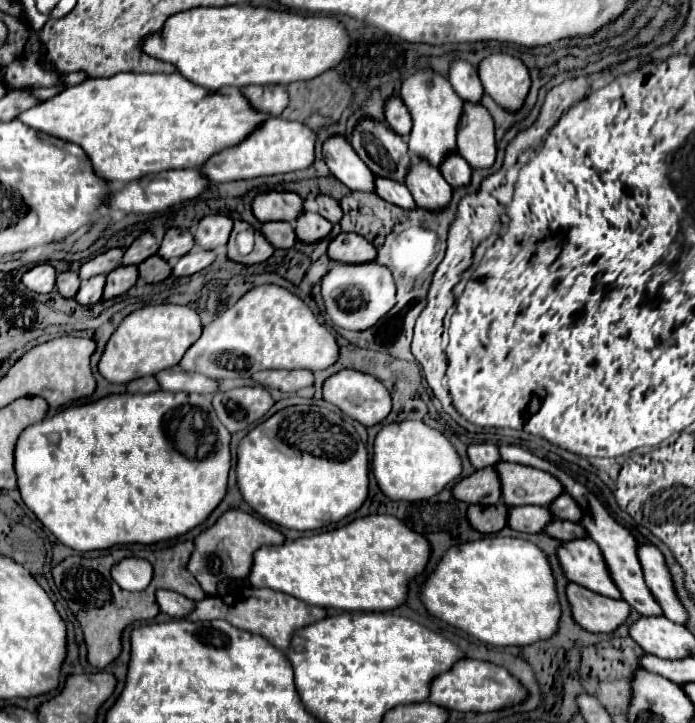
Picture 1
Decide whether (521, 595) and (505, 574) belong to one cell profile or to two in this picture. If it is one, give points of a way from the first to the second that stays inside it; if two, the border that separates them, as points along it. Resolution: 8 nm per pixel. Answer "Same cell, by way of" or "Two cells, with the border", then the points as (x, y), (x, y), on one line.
Same cell, by way of (516, 584)

